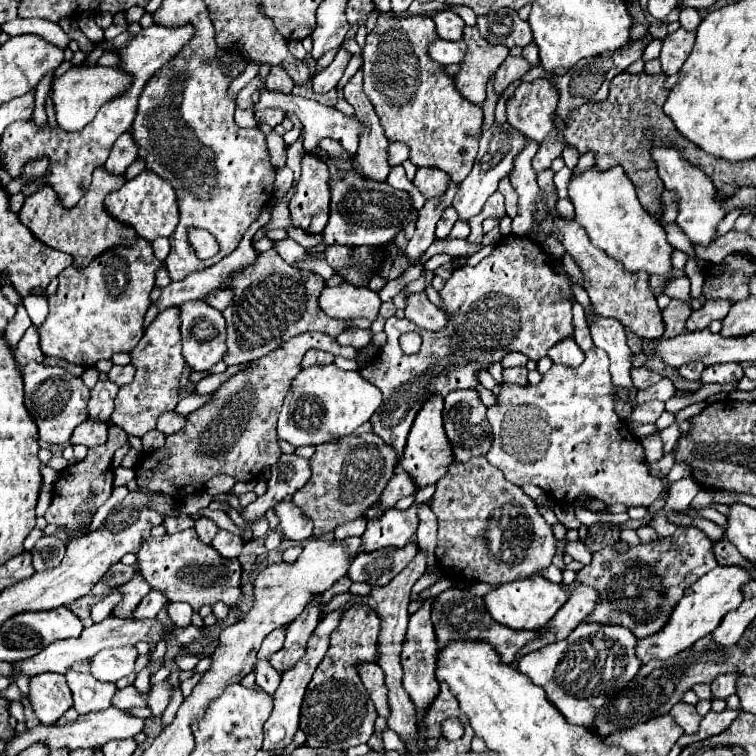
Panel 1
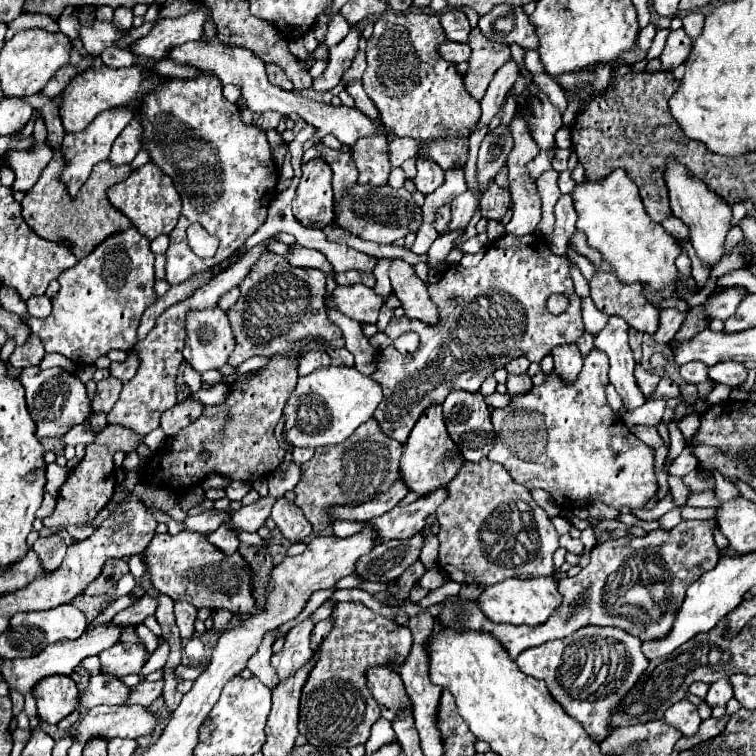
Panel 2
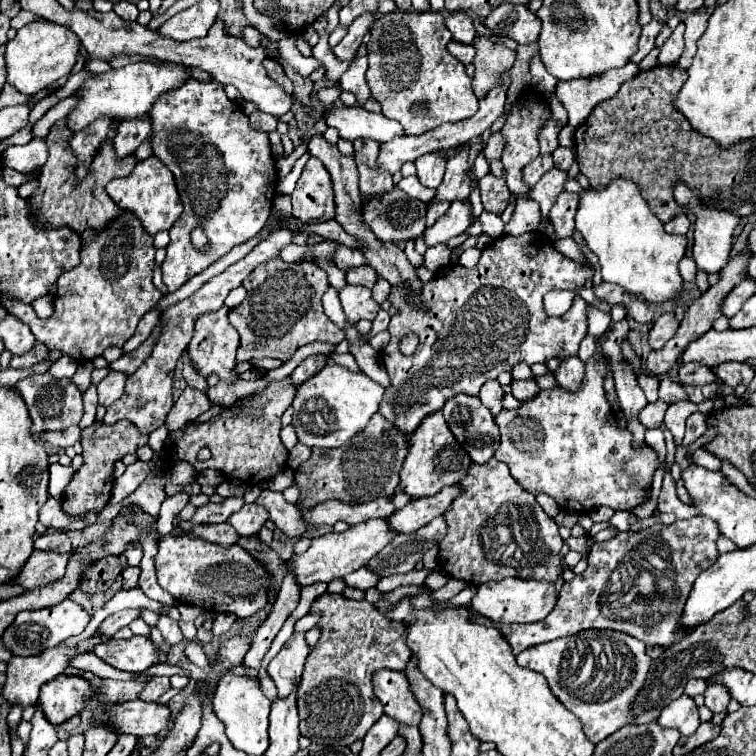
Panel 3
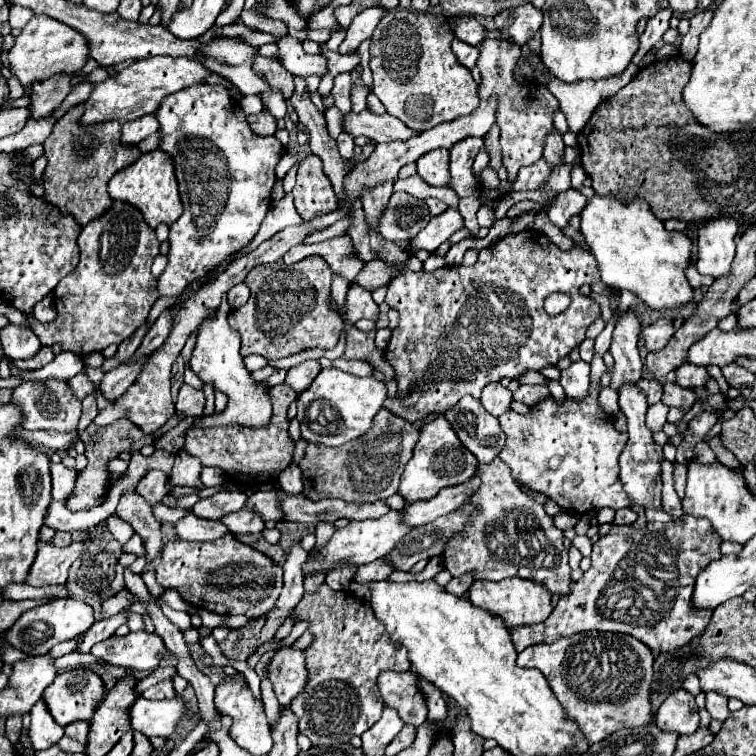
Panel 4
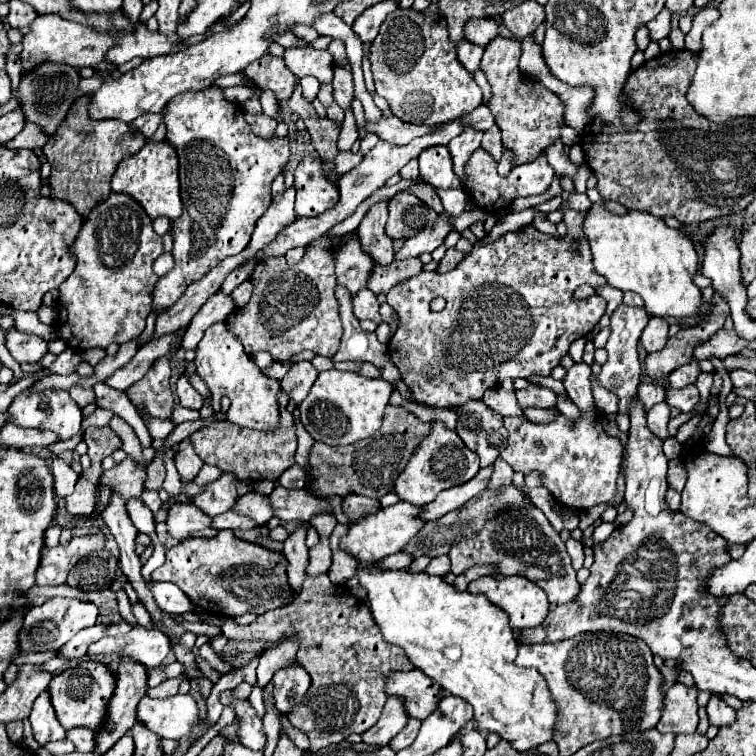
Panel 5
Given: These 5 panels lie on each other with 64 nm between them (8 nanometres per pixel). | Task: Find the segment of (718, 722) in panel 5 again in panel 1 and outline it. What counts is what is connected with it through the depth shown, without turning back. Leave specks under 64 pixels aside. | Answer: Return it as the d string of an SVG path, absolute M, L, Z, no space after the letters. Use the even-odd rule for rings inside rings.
M722 674L720 678L714 678L714 682L712 682L714 698L728 698L732 692L736 692L738 678L740 678L740 674Z

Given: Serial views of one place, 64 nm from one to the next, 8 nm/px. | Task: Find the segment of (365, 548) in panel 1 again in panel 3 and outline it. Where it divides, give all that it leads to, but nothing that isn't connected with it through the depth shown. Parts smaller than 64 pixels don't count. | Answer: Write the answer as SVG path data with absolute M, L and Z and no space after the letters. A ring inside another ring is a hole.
M456 486L442 488L436 496L426 498L414 498L410 504L406 504L400 510L394 510L386 520L388 528L398 534L410 534L428 524L432 518L442 516L448 508L448 502L456 498Z

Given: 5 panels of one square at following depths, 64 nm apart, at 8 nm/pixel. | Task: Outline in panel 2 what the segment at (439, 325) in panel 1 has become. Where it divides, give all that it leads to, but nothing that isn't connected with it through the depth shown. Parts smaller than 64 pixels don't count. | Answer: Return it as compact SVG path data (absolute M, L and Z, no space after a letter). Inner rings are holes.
M390 260L390 280L394 294L400 298L404 314L424 324L438 324L438 306L430 300L424 282L416 276L414 268L402 260Z

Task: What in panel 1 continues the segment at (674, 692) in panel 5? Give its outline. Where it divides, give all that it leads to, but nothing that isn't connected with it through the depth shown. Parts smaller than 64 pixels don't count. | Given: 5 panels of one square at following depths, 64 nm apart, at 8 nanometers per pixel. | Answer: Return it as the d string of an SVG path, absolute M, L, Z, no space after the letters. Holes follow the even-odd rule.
M678 702L678 704L670 710L670 714L676 718L676 722L680 724L680 728L682 728L686 734L696 732L696 730L698 730L698 724L700 724L700 720L702 720L702 716L696 712L696 708L690 706L690 704L684 704L684 702Z

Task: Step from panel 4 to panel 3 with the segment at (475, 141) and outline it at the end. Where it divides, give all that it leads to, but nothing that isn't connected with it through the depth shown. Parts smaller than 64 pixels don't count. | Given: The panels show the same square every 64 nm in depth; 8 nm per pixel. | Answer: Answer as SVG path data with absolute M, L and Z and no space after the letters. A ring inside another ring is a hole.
M468 146L460 148L456 156L452 156L446 164L446 174L444 182L436 188L436 196L432 198L434 202L454 202L460 198L468 198L470 194L470 178L468 178Z

